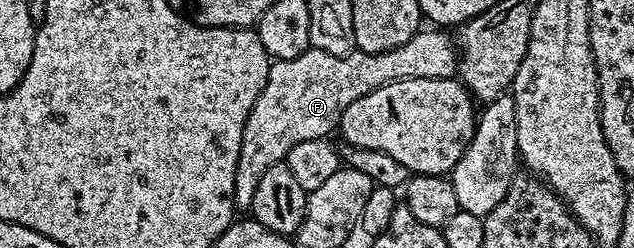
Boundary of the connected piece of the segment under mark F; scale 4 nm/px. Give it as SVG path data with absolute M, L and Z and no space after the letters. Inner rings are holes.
M423 27L408 43L383 53L355 51L341 57L308 47L295 57L275 60L268 71L264 91L260 91L244 123L240 159L236 163L235 206L249 210L260 175L268 167L283 164L296 143L329 138L330 132L339 128L348 105L361 96L394 80L453 78L458 72L460 54L455 38L446 33L449 32L442 27Z

